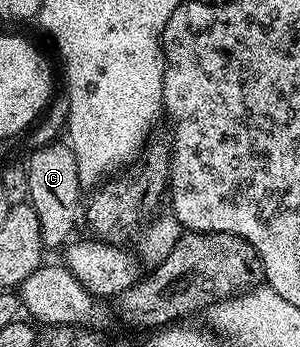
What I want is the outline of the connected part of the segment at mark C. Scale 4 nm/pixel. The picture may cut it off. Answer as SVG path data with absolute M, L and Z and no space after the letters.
M69 142L46 143L31 153L30 160L25 160L24 166L28 173L28 202L36 209L36 217L40 217L42 246L46 249L61 248L75 234L74 226L80 223L80 204L84 199L76 153Z

